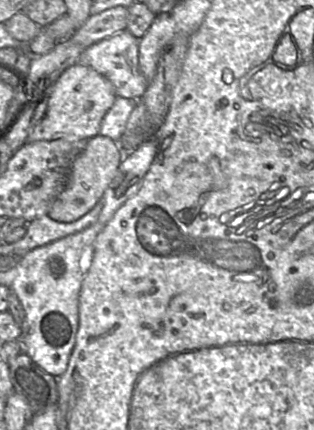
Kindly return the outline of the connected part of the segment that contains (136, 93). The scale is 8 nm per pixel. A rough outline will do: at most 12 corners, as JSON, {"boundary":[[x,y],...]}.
{"boundary":[[125,30],[84,49],[78,63],[139,100],[139,40]]}

